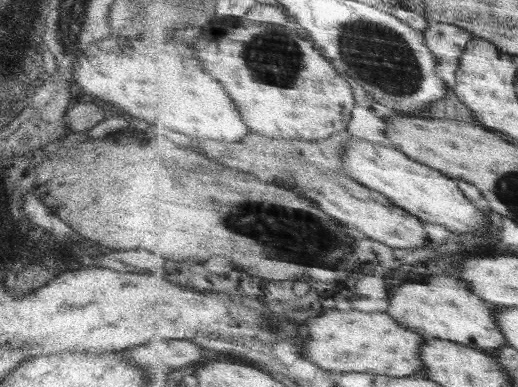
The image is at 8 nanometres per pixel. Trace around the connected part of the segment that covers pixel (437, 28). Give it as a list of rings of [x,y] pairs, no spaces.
[[[432,23],[424,33],[429,49],[442,60],[461,58],[471,42],[479,40],[475,34],[452,23]]]

